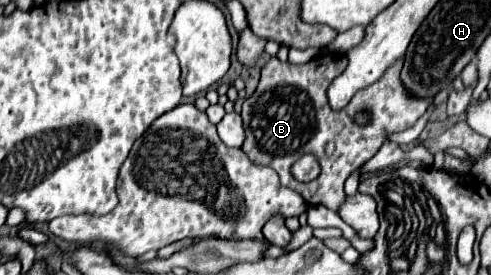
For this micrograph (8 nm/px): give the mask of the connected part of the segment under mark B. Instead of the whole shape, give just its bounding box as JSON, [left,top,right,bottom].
[241,53,429,213]

